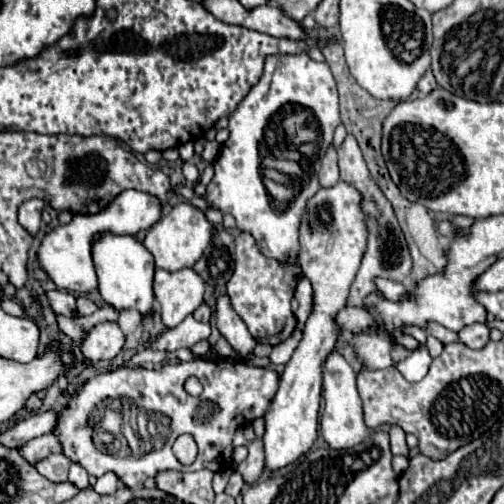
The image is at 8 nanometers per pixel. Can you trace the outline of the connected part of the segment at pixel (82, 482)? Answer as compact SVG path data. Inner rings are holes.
M72 463L72 465L70 465L68 481L70 481L72 485L76 485L78 489L86 489L86 487L90 487L90 483L88 483L88 473L86 473L86 469L80 467L78 463Z

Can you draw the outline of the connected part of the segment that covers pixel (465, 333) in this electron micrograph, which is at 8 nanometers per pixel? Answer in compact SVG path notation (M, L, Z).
M474 323L460 331L460 341L472 349L482 349L490 341L490 329L488 325Z

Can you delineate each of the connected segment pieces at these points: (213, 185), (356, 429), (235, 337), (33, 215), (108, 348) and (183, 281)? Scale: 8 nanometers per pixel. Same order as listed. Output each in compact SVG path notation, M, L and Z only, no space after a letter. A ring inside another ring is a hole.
M306 51L298 53L298 55L268 55L266 57L266 63L264 63L264 75L260 77L260 81L250 89L250 93L238 103L238 107L232 111L230 115L230 137L228 141L222 145L220 149L220 155L214 163L214 179L208 183L208 189L206 189L206 197L208 201L218 207L222 213L232 213L236 217L236 223L238 223L238 229L242 231L248 231L254 235L254 239L258 241L258 247L262 249L262 253L266 257L272 257L272 259L284 259L284 257L292 257L296 259L296 253L298 253L298 225L300 225L300 217L302 217L302 211L304 211L304 205L306 201L318 191L320 183L318 183L318 171L320 171L320 161L322 161L322 155L326 153L326 147L332 143L332 135L334 135L334 129L336 125L340 125L340 113L338 113L338 89L336 89L336 79L330 71L330 67L326 63L318 63L318 61L312 61L308 57ZM284 105L300 105L302 109L310 109L312 115L314 115L314 131L318 133L314 145L316 145L316 151L312 155L312 159L304 159L304 183L298 183L296 189L296 195L292 197L292 201L288 205L284 203L278 203L276 199L270 197L270 193L266 193L266 187L264 187L264 193L260 193L260 179L262 179L262 161L260 161L260 127L268 127L270 119L272 119L272 111L280 111Z
M330 353L326 363L324 363L324 413L320 417L320 431L322 437L326 439L326 443L332 449L350 449L358 443L364 443L366 439L370 439L372 429L366 425L364 421L364 409L362 409L362 399L356 387L356 373L354 369L344 361L344 357L340 353Z
M220 295L218 297L218 303L216 303L216 325L218 325L218 331L222 333L222 337L232 345L232 349L238 355L248 357L252 353L252 349L256 347L254 337L250 335L248 327L242 323L240 315L228 303L230 303L228 295Z
M28 199L18 209L18 221L20 221L20 225L26 227L32 235L36 235L38 229L40 229L42 209L44 209L44 201L42 199Z
M100 323L90 331L80 351L86 359L100 361L100 359L114 359L122 351L122 347L124 347L124 333L120 331L118 323Z
M184 267L180 271L156 269L154 293L164 325L176 327L202 305L204 281L192 267Z

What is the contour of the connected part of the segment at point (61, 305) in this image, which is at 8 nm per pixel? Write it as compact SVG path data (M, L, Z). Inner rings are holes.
M50 291L50 293L48 293L48 299L50 299L50 303L52 303L52 309L54 309L58 315L66 315L66 317L78 315L76 297L74 297L70 291Z

